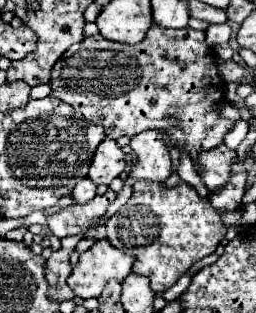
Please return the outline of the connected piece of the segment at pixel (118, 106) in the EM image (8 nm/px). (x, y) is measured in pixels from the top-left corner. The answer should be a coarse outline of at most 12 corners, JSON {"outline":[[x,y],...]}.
{"outline":[[205,33],[85,37],[51,95],[109,137],[169,131],[193,159],[233,121]]}

